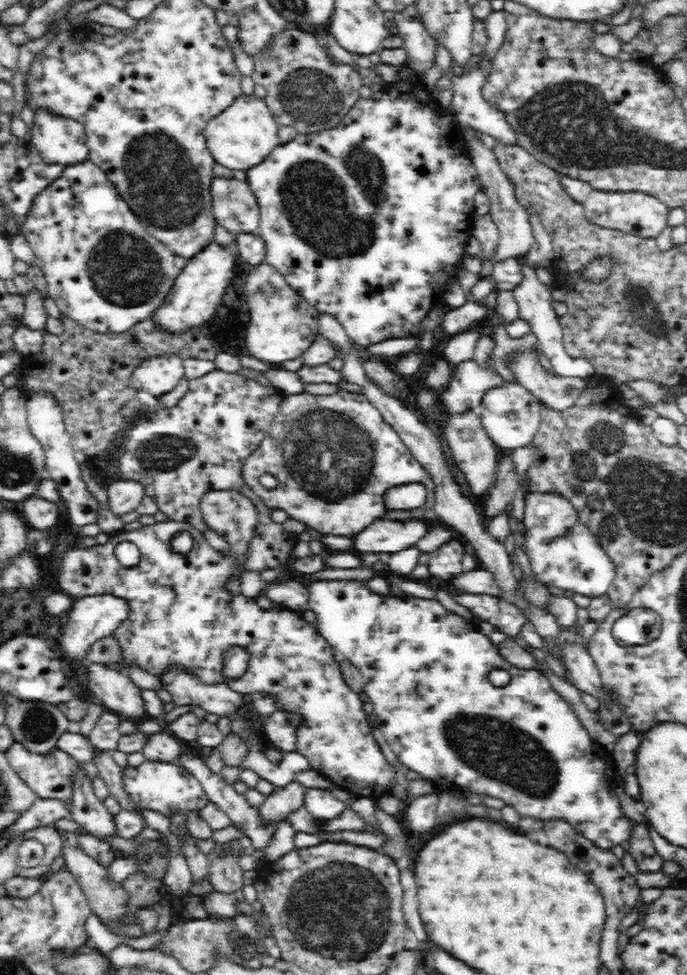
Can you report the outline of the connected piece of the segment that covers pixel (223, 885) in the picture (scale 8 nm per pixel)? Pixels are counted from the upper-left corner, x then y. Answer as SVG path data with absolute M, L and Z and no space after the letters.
M227 853L210 858L209 863L207 880L214 892L231 894L242 888L243 870L237 863L237 857Z

